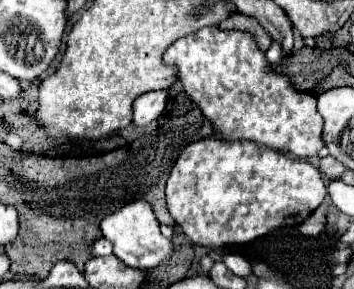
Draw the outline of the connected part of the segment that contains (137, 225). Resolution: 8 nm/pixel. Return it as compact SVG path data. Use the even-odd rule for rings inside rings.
M138 200L134 204L128 204L124 208L120 208L118 212L106 216L100 224L104 238L112 240L114 244L114 254L132 268L140 268L140 270L152 270L158 264L162 264L162 260L166 260L172 254L172 244L168 238L162 236L158 220L150 208L150 204L146 200Z

